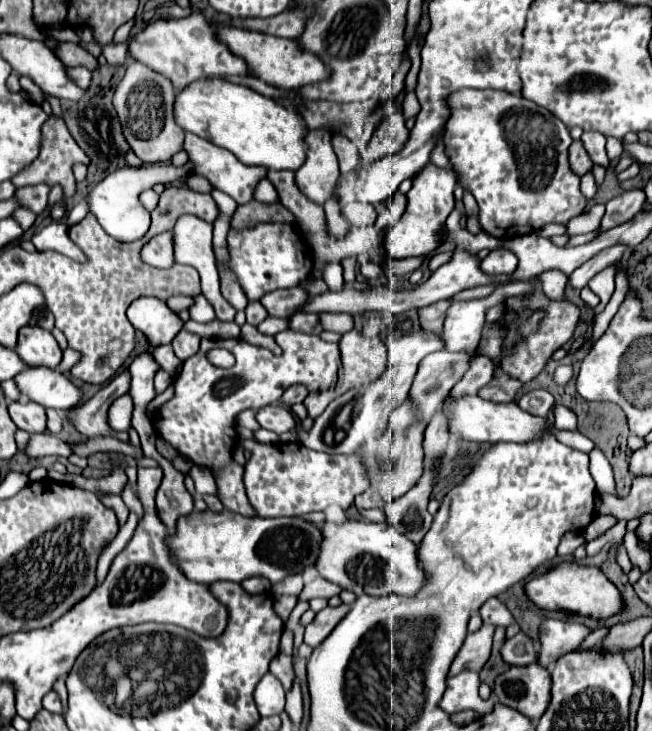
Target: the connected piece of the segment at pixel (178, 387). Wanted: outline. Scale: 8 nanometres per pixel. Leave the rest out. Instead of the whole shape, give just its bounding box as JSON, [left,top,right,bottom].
[155,331,341,515]

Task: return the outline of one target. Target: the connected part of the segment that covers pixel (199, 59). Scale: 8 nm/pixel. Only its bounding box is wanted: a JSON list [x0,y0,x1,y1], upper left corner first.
[129,11,251,91]

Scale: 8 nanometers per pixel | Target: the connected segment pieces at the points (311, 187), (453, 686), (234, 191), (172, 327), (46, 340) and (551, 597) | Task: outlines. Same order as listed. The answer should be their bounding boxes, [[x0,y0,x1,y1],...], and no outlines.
[[295,129,339,203],[439,671,495,715],[183,133,267,205],[127,297,183,353],[15,327,61,369],[525,563,625,621]]

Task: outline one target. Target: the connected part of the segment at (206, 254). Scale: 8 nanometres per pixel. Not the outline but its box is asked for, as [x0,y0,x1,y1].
[173,215,235,321]

